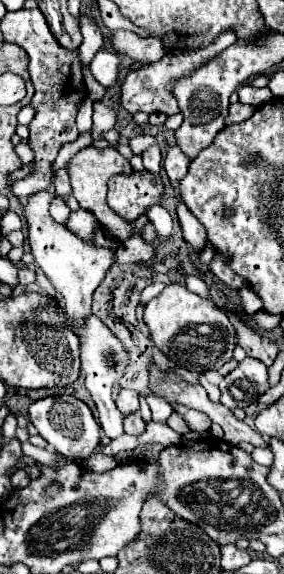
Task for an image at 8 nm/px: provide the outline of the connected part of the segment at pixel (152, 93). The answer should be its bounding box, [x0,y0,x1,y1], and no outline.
[121,31,237,115]

